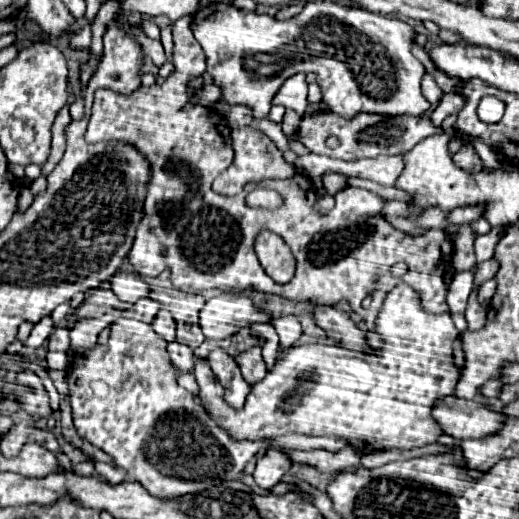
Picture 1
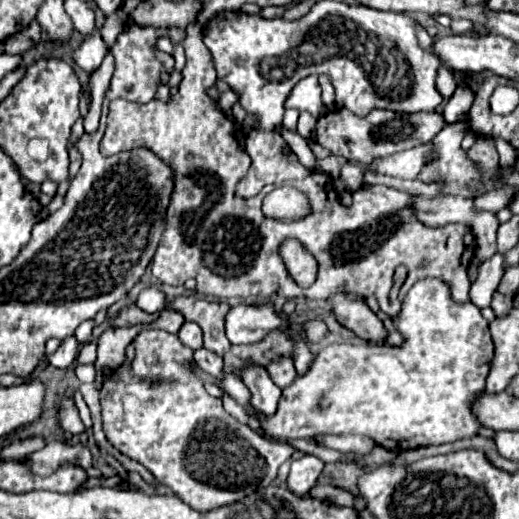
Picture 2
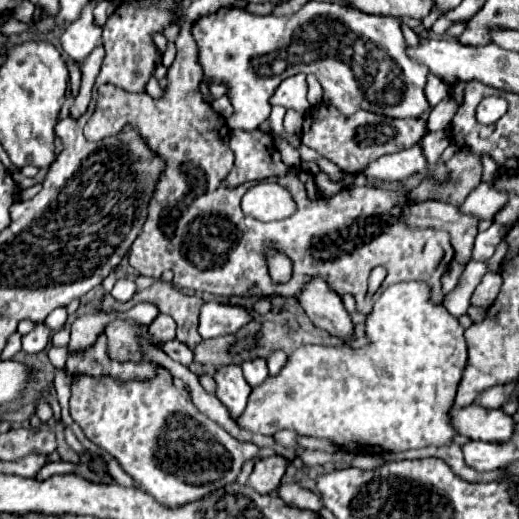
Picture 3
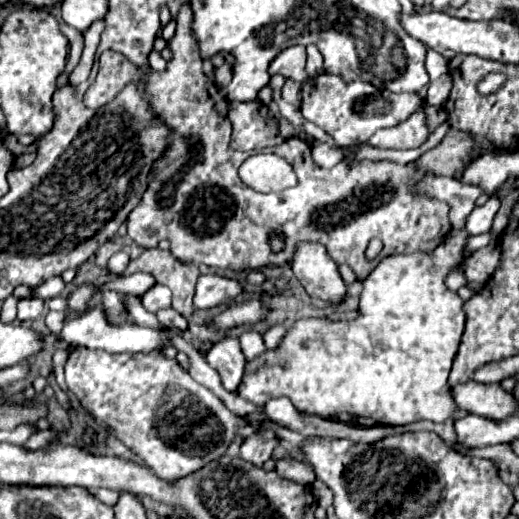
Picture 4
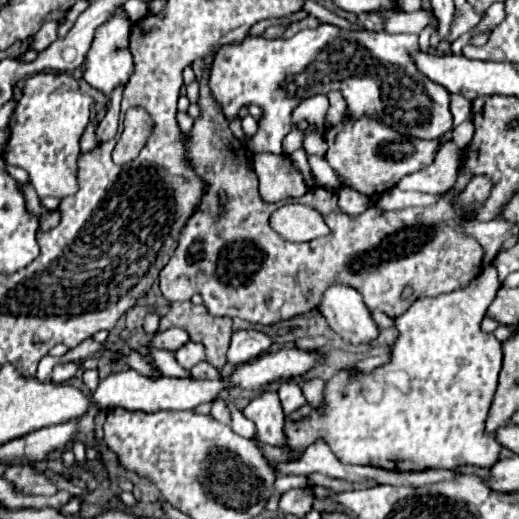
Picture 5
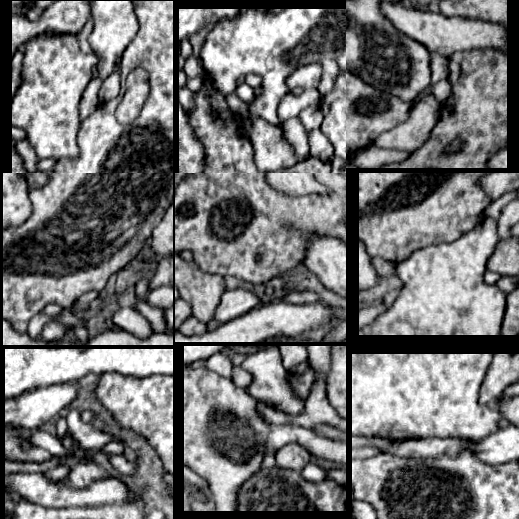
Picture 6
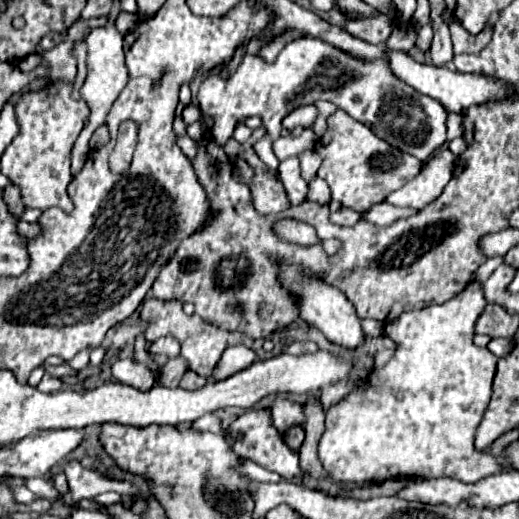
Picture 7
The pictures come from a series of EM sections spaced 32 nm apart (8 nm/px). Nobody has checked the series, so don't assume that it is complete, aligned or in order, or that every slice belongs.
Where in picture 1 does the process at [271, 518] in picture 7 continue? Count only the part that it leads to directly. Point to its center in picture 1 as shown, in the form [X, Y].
[271, 469]

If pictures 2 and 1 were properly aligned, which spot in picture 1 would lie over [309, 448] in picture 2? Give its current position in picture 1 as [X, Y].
[275, 446]

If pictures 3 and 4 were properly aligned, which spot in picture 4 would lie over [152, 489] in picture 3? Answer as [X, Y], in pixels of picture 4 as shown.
[146, 458]

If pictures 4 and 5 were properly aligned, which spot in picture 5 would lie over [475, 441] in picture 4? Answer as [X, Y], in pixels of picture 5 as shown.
[516, 481]

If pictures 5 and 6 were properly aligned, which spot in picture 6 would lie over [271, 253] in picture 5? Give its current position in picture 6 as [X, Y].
[262, 210]

